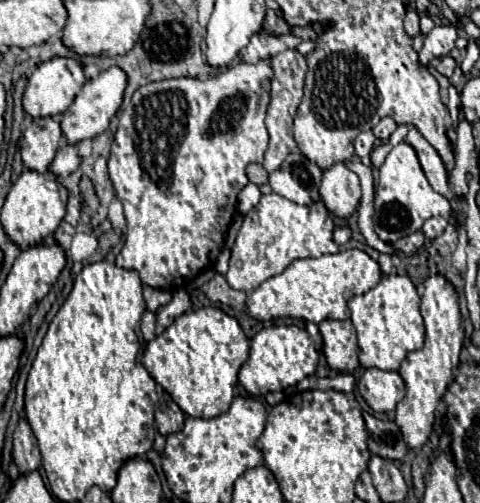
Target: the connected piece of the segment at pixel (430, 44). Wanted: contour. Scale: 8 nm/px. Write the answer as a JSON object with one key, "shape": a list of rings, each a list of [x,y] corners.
{"shape":[[[449,24],[435,26],[425,38],[423,50],[419,52],[419,62],[423,66],[427,66],[431,58],[447,56],[455,48],[455,40],[457,40],[457,28],[455,26],[449,26]]]}

